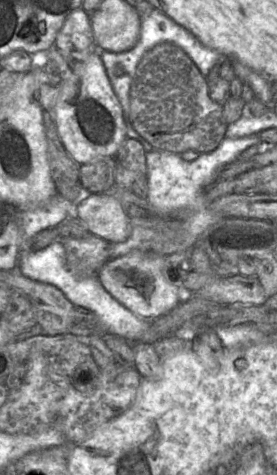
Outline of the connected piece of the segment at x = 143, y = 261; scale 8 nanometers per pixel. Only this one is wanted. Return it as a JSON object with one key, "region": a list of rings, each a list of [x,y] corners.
{"region":[[[134,250],[122,257],[109,259],[98,271],[96,278],[104,289],[127,310],[142,319],[153,320],[170,312],[184,299],[185,295],[187,295],[187,299],[194,296],[194,292],[176,286],[165,277],[166,256],[168,255],[161,255],[148,250]]]}

